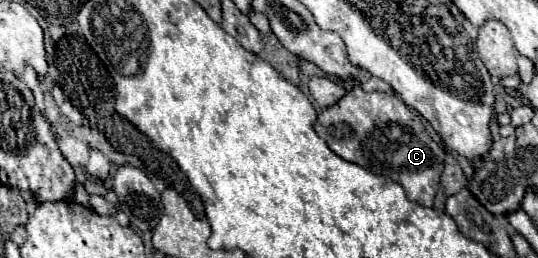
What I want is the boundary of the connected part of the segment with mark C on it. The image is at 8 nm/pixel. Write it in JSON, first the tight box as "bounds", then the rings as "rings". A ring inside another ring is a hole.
{"bounds":[314,86,446,206],"rings":[[[354,86],[342,100],[318,114],[314,130],[340,158],[358,164],[372,174],[400,182],[408,200],[420,206],[432,206],[444,170],[446,152],[442,144],[432,140],[426,132],[422,116],[398,96],[364,92],[360,86]]]}

